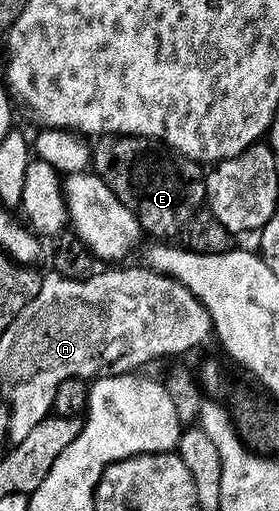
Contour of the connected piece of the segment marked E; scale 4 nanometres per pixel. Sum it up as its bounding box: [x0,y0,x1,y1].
[92,135,206,241]

